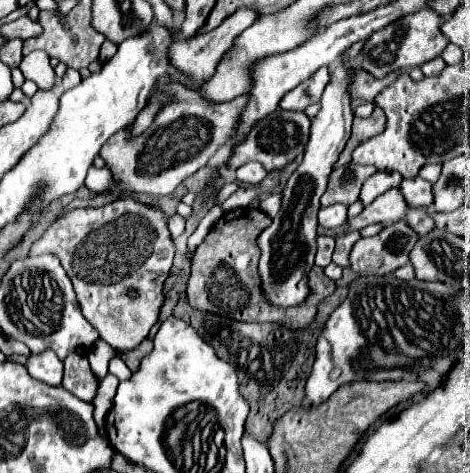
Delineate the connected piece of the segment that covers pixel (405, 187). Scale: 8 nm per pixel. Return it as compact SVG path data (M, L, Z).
M415 177L415 179L403 179L403 183L399 185L401 195L405 197L405 203L409 207L431 207L431 183Z

